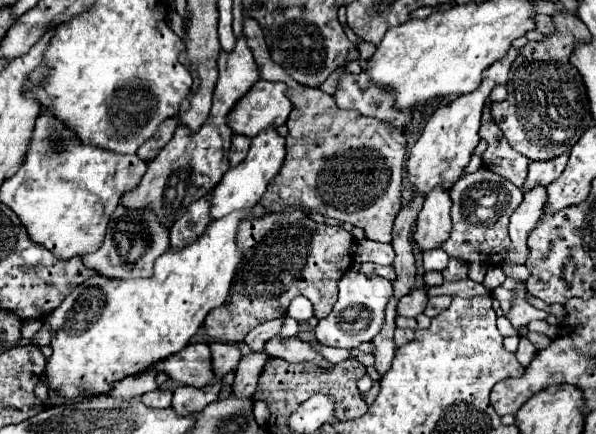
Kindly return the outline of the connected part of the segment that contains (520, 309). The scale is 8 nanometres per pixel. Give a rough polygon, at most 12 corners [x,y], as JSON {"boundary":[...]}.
{"boundary":[[524,282],[516,288],[516,300],[506,318],[514,328],[532,320],[546,320],[546,310],[526,302]]}

